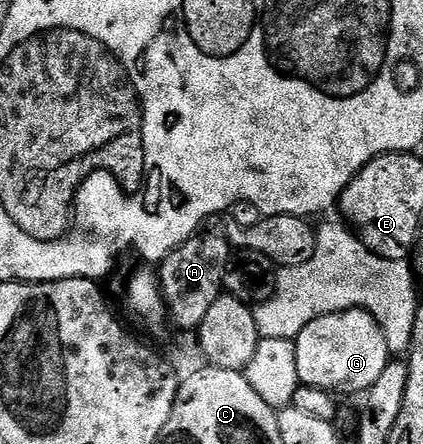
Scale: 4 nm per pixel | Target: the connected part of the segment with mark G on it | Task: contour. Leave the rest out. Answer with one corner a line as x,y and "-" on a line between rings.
344,310
331,316
319,316
303,328
303,332
296,338
298,356
298,380
300,385
314,386
320,390
338,392
337,390
361,390
368,392
371,384
379,380
383,368
391,361
387,348
387,340
379,328
377,321
365,310

